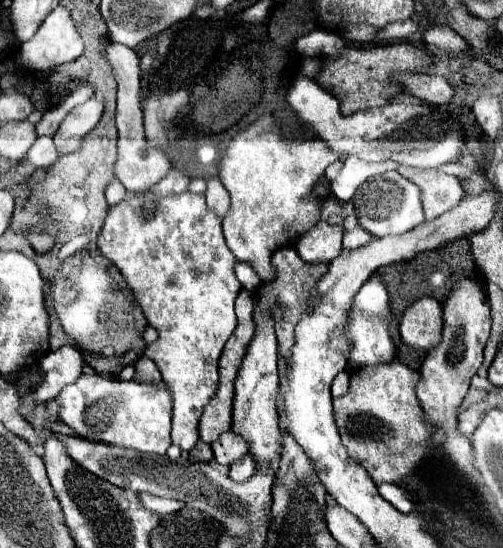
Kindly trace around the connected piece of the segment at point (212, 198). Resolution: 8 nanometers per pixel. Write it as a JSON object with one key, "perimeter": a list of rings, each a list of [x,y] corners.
{"perimeter":[[[214,177],[208,181],[208,189],[206,189],[206,205],[212,213],[216,213],[220,219],[224,217],[224,213],[228,213],[228,191],[224,189],[224,185],[220,185],[220,181]]]}

